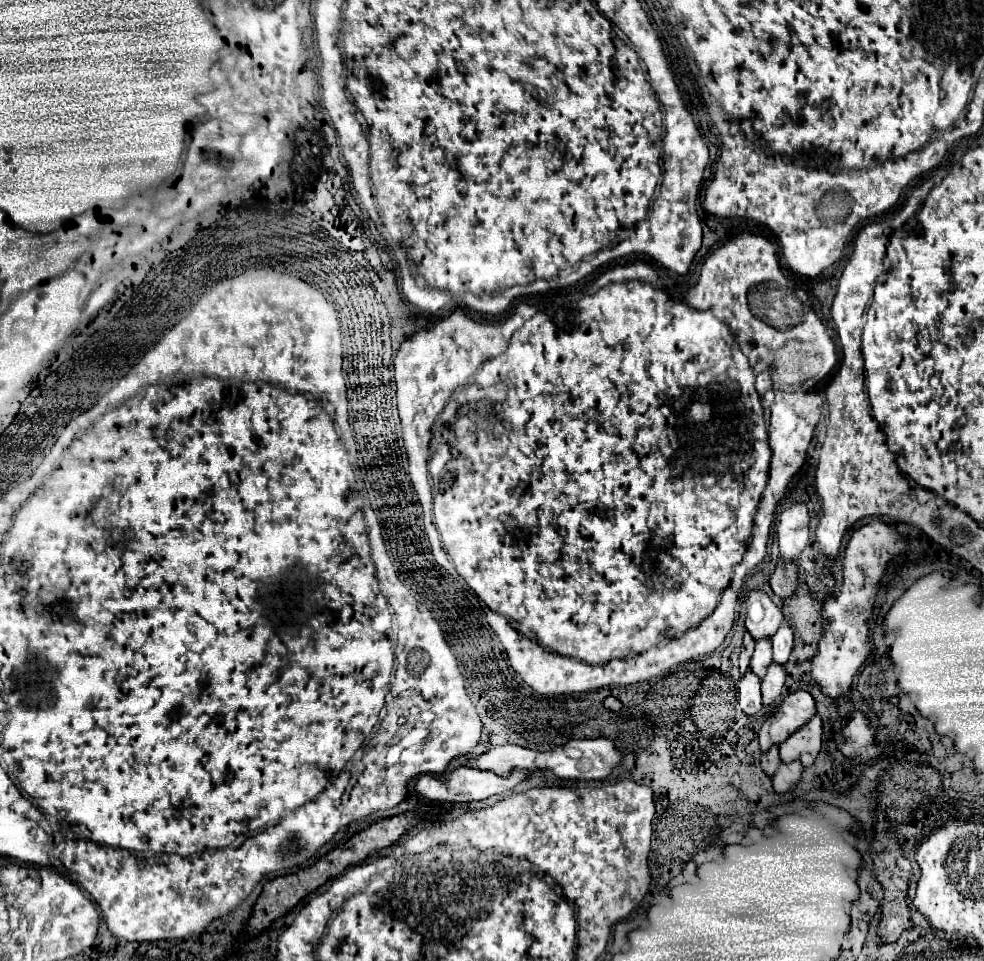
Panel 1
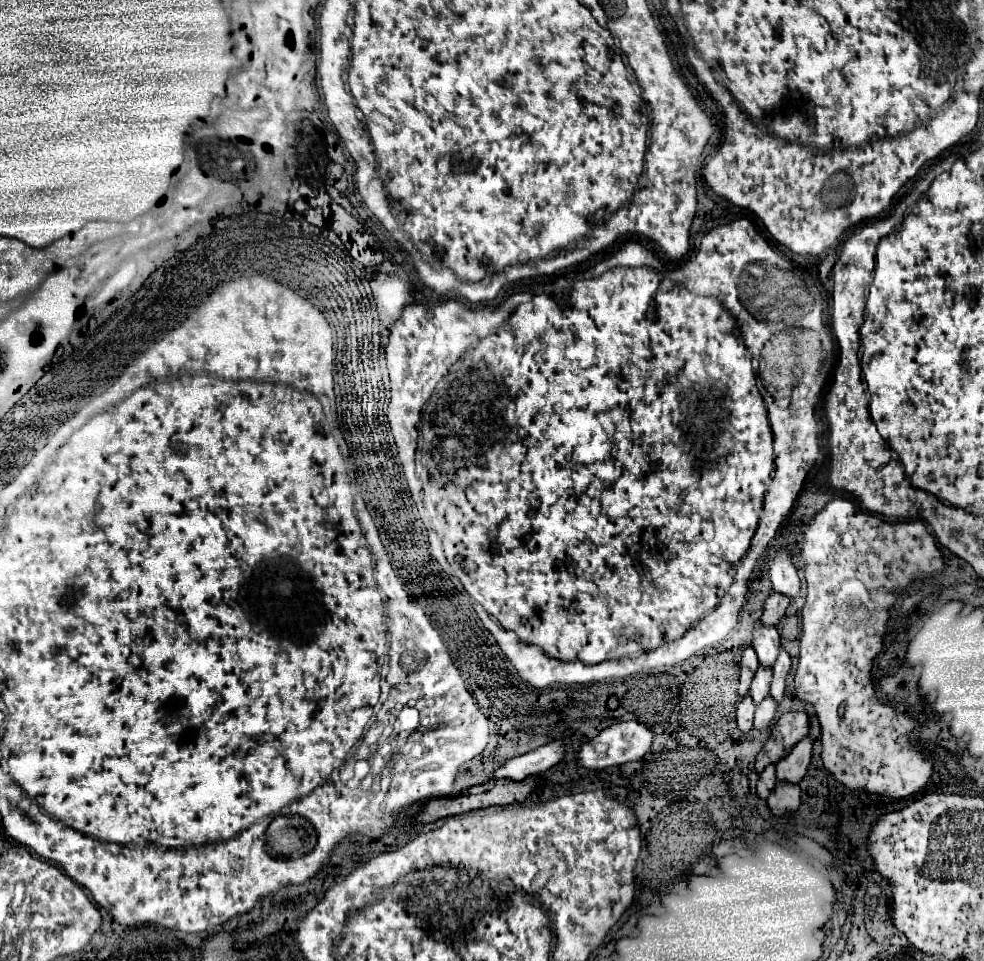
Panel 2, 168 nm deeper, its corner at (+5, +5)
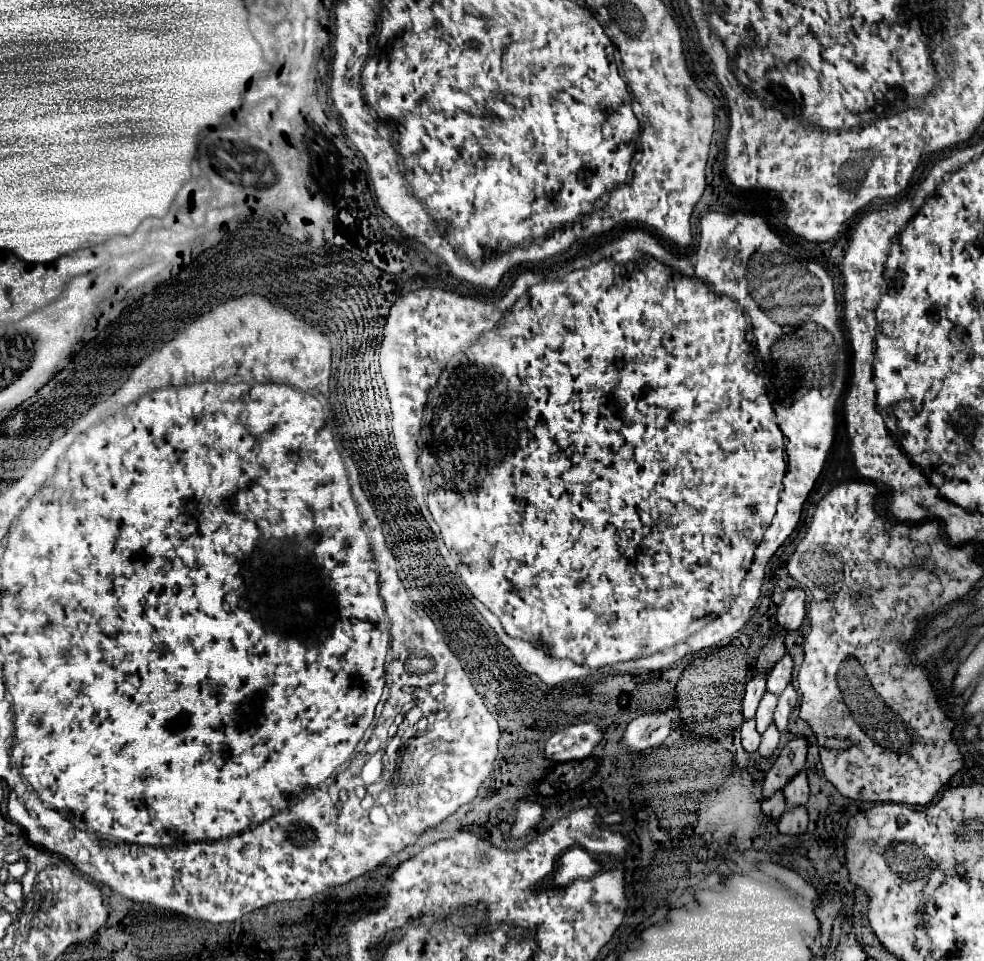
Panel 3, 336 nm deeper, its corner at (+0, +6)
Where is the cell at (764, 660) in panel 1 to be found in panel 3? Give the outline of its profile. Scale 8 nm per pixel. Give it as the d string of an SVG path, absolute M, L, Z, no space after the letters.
M765 692L761 702L759 702L759 708L757 708L757 714L755 714L755 720L757 720L757 730L759 734L765 732L765 728L773 722L773 710L775 710L775 704L777 704L777 694L773 692Z

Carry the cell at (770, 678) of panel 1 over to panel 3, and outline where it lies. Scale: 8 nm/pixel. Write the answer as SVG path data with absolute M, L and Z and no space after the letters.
M771 724L767 730L765 730L765 734L761 736L761 746L759 746L759 752L761 752L761 756L771 756L775 750L777 750L777 746L779 746L779 730L777 730L777 726L775 724Z

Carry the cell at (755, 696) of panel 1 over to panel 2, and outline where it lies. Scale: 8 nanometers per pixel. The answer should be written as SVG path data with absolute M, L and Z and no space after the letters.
M746 695L736 709L736 719L738 719L738 729L744 733L750 733L752 729L752 719L754 719L754 701L750 695Z

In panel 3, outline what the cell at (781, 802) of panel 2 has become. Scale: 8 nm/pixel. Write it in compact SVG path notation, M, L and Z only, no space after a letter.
M791 806L779 818L779 832L781 834L799 834L807 828L807 808L805 806Z

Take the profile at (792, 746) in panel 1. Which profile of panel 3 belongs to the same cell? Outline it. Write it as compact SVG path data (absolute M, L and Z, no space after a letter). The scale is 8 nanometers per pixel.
M801 770L799 774L795 774L789 784L785 784L783 788L783 794L785 794L785 800L787 804L793 804L793 806L799 806L799 804L807 804L807 798L809 798L809 786L807 786L807 772Z

